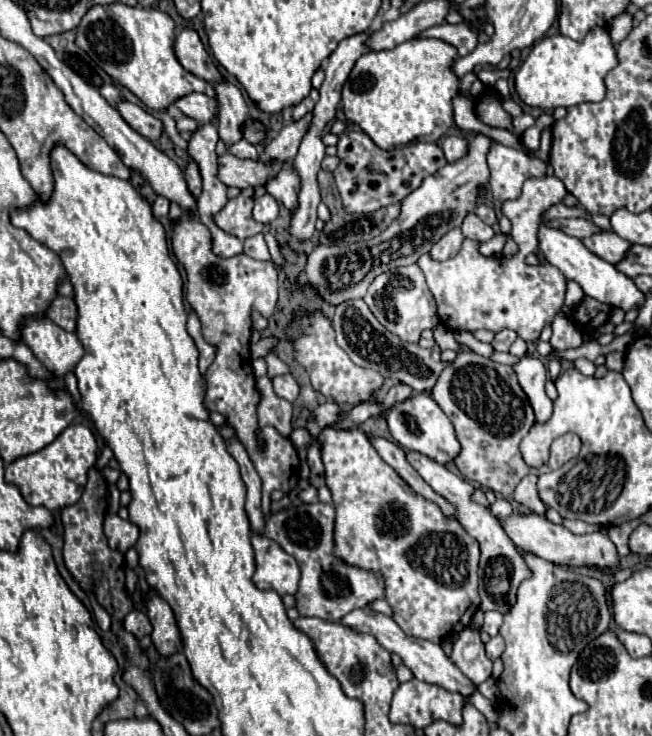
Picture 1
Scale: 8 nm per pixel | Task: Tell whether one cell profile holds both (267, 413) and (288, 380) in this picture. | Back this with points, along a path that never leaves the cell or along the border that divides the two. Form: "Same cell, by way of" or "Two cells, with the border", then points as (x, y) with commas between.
Two cells, with the border (272, 380), (273, 388), (276, 392), (276, 395), (292, 403)

